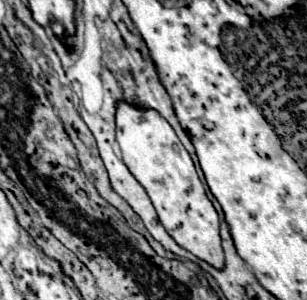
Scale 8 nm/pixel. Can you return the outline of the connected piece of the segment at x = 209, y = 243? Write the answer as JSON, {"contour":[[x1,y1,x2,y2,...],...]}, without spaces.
{"contour":[[122,102,116,110,116,142,128,170,146,188,166,232,176,240,176,244,192,252,196,258,208,262,216,270,222,270,224,250,220,244,218,214,206,198,204,186,192,166,192,158,172,126,154,110,142,110]]}

